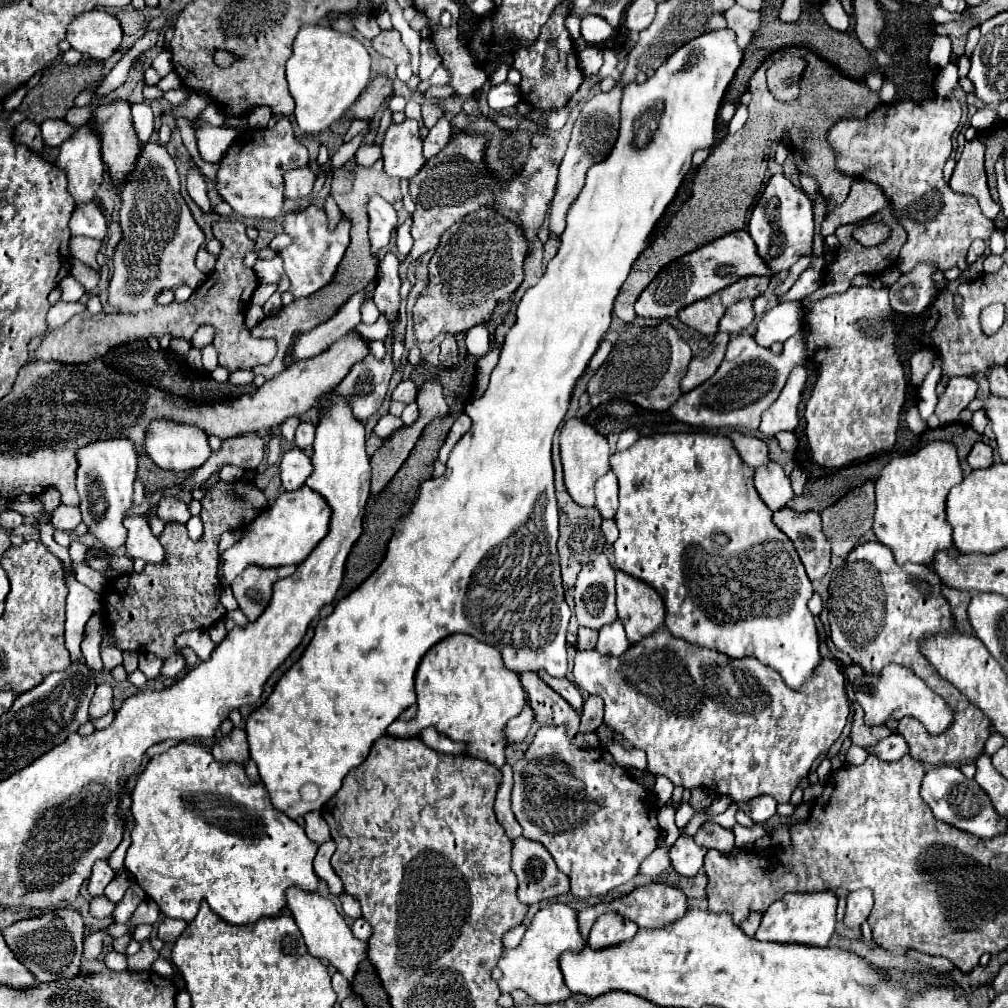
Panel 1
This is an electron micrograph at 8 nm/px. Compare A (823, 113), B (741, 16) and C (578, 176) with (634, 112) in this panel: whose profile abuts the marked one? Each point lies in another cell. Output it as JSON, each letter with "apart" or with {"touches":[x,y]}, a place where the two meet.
{"A":{"touches":[628,274]},"B":{"touches":[734,38]},"C":{"touches":[597,162]}}

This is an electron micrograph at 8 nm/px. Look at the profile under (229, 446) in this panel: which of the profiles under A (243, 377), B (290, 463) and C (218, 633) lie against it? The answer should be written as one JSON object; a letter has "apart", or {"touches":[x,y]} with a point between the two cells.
{"A":"apart","B":"apart","C":"apart"}

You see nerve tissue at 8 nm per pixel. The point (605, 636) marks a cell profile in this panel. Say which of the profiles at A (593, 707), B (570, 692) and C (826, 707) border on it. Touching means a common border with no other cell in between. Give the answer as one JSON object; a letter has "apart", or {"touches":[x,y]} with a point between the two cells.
{"A":"apart","B":"apart","C":{"touches":[610,654]}}

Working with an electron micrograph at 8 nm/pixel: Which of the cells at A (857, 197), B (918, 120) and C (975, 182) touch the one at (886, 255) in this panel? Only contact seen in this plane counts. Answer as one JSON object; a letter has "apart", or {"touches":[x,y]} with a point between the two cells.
{"A":{"touches":[845,224]},"B":{"touches":[903,245]},"C":"apart"}

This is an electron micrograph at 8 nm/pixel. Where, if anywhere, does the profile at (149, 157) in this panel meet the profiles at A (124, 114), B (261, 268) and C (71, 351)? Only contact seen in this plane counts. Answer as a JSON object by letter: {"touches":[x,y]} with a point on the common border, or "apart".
{"A":{"touches":[134,169]},"B":"apart","C":{"touches":[133,311]}}

